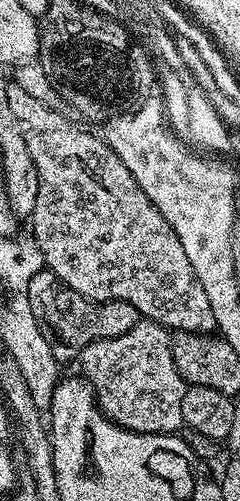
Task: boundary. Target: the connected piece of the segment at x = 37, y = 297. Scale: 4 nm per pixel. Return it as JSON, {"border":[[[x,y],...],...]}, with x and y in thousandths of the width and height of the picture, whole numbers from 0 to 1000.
{"border":[[[188,533],[133,549],[133,565],[117,565],[117,605],[133,605],[133,629],[150,629],[167,669],[200,677],[200,693],[217,693],[217,709],[233,709],[250,725],[275,725],[304,713],[313,719],[342,697],[367,693],[367,685],[550,661],[550,653],[567,653],[583,639],[550,605],[375,601],[350,589],[300,581],[300,573],[283,573],[217,539]]]}

